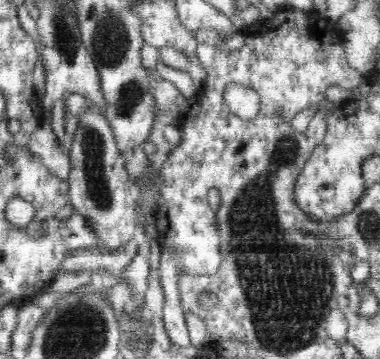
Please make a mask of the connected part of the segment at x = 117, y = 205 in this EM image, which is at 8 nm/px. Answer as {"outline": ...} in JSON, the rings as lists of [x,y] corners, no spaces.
{"outline":[[[91,103],[82,111],[79,119],[75,138],[69,146],[71,171],[67,181],[68,196],[75,212],[88,222],[101,240],[104,254],[115,252],[138,237],[137,199],[140,191],[125,170],[124,157],[101,108]]]}

